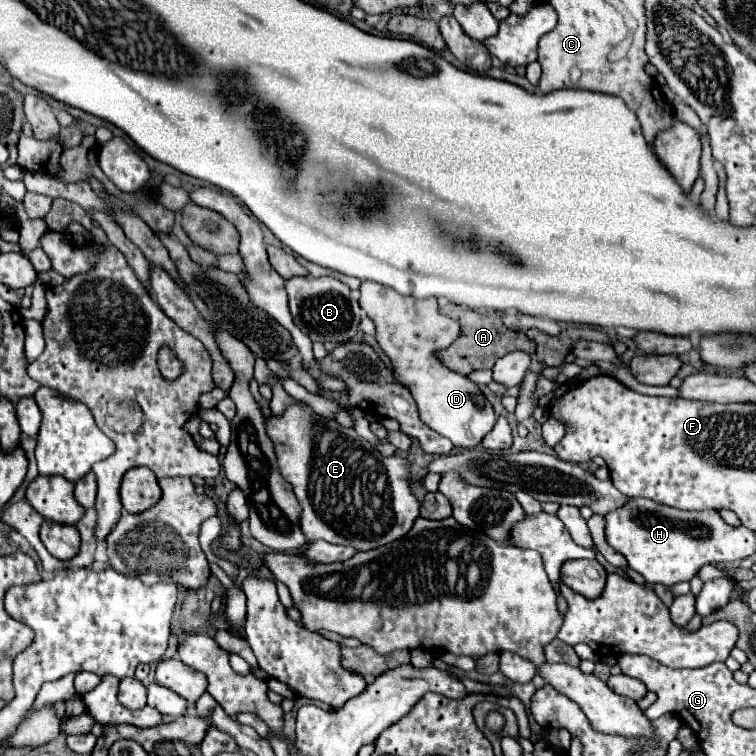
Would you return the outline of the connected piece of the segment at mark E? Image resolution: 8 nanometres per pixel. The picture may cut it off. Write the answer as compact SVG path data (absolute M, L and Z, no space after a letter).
M302 400L286 406L280 416L266 416L266 432L274 442L282 478L294 486L308 542L326 540L364 552L410 532L420 502L412 492L408 460L394 454L382 458L378 448L360 438L354 428L320 418Z

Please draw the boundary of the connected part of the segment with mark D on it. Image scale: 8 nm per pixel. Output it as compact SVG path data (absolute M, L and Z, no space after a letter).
M362 282L360 306L376 326L378 346L390 358L392 374L414 396L420 420L438 434L446 436L458 448L478 446L482 436L494 428L498 416L476 382L446 368L436 356L438 350L448 348L462 334L462 326L456 320L440 314L436 298L418 300L402 296L396 290L376 282Z

